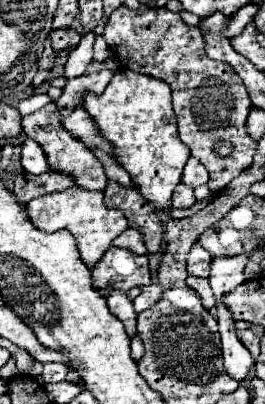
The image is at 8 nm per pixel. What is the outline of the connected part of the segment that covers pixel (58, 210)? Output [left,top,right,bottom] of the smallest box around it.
[26,186,128,268]

